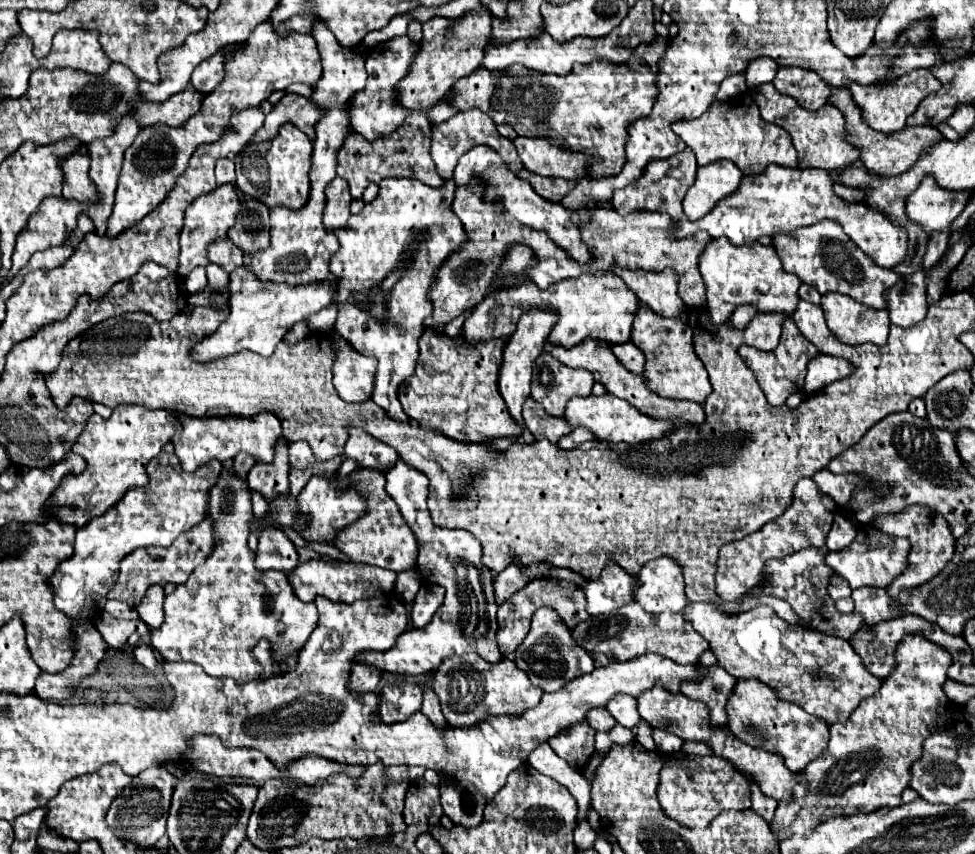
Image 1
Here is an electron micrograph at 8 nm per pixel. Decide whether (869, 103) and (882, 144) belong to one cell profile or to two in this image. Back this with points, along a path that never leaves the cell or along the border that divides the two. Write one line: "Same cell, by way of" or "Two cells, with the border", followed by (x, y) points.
Two cells, with the border (848, 87), (854, 103), (862, 110), (864, 121), (872, 129), (891, 135), (907, 127)

